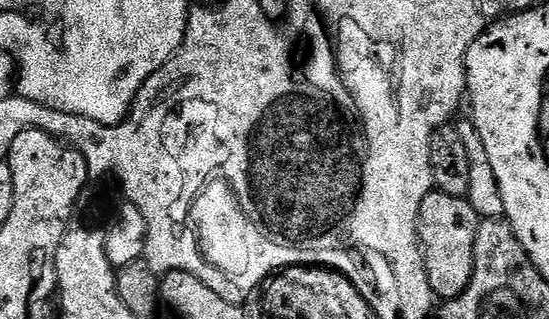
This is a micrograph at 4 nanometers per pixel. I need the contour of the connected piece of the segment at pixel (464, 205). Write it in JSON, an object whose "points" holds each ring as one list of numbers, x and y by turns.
{"points":[[438,189,425,193,422,208,418,208,416,231,420,237,420,249,424,251,426,276,437,299,456,298,470,284,474,270,474,244,481,221,467,198,446,196]]}

